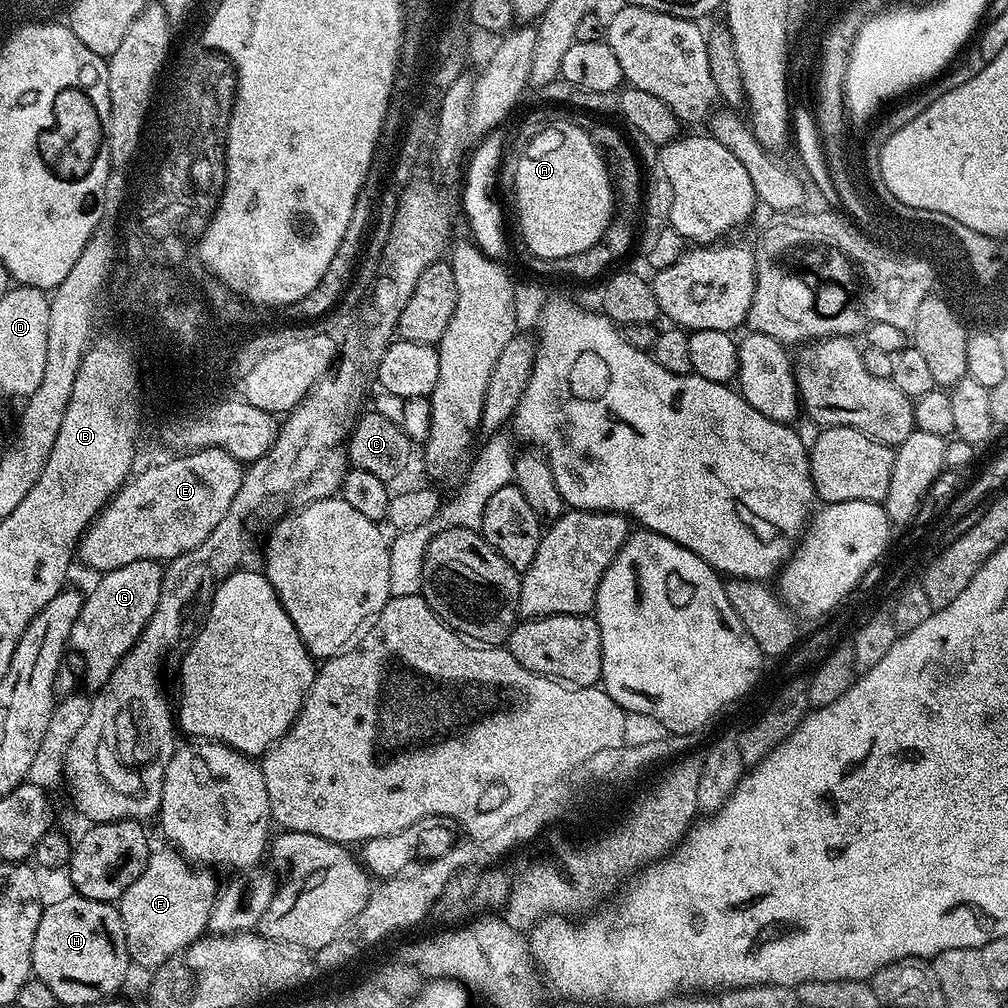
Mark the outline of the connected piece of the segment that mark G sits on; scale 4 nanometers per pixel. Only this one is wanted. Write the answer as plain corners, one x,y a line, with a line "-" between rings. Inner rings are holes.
138,560
130,562
126,566
119,566
99,577
100,581
92,588
92,593
84,596
84,606
78,618
70,630
68,643
71,651
80,655
84,663
84,684
91,690
103,689
107,684
110,674
118,666
118,662
136,644
137,638
144,632
150,618
157,609
160,601
163,586
165,567
157,560

